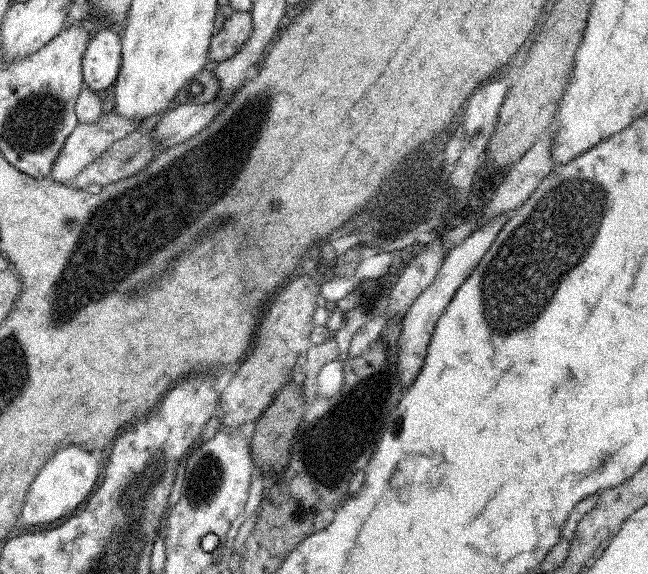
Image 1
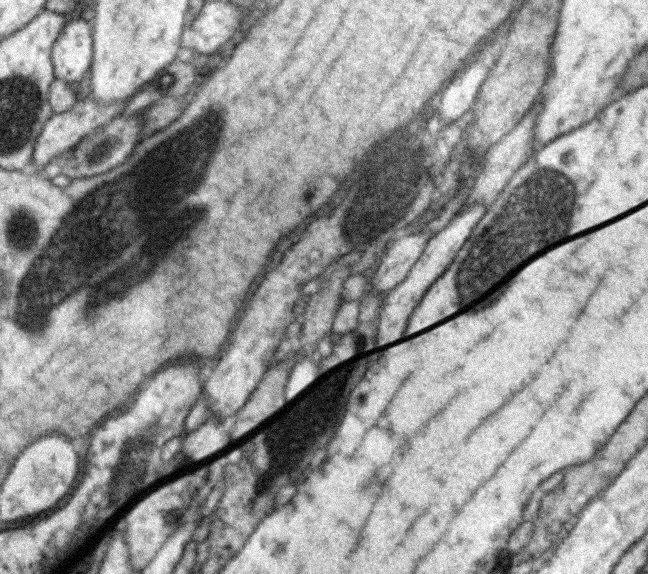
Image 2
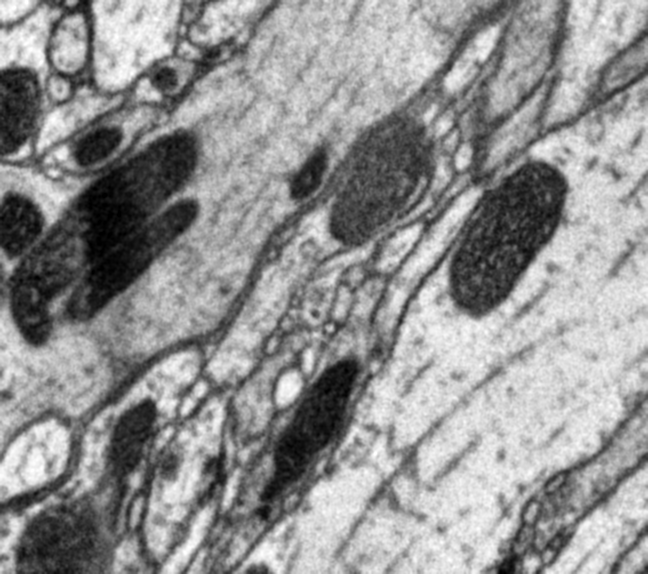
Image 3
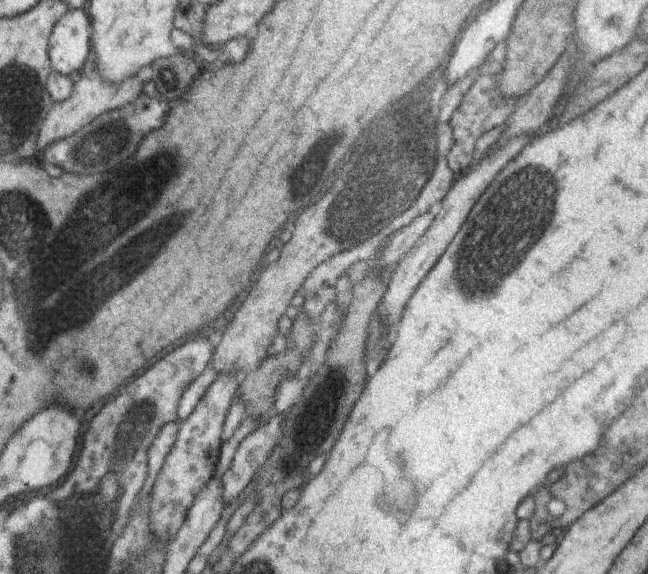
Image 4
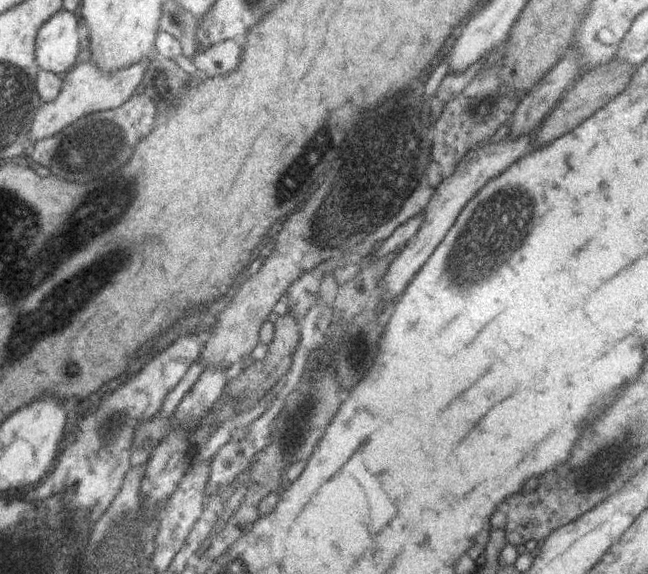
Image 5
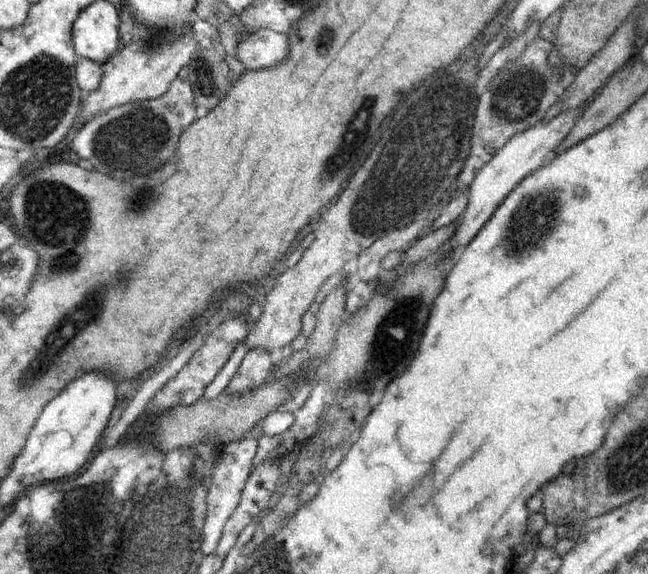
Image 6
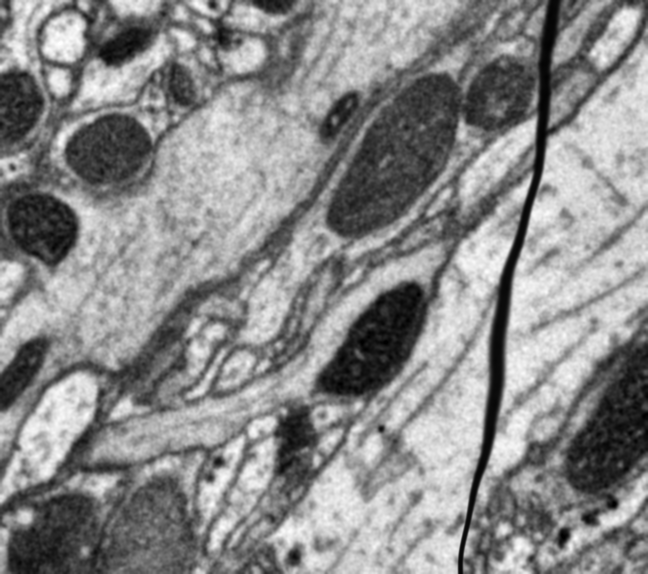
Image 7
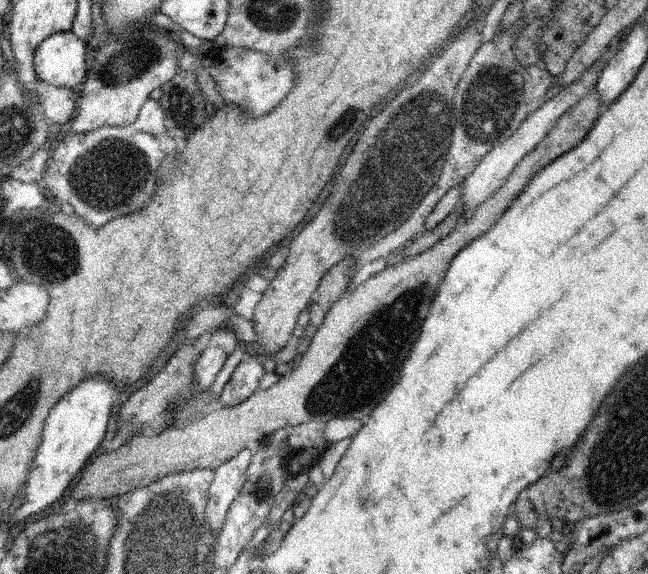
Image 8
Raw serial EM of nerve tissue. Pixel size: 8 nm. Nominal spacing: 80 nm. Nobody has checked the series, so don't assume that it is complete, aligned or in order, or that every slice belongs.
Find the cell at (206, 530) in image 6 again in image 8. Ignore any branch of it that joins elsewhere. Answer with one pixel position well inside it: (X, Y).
(229, 481)

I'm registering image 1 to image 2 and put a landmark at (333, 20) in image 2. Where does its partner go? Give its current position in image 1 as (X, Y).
(361, 28)

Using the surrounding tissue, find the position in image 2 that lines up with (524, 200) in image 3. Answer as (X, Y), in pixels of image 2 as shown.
(529, 207)

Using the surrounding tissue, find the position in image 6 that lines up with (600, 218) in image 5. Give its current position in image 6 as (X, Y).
(641, 208)

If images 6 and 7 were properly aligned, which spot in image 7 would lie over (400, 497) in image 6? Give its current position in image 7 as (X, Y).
(386, 498)

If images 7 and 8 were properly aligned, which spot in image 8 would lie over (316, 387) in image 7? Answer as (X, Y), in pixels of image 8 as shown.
(318, 405)

